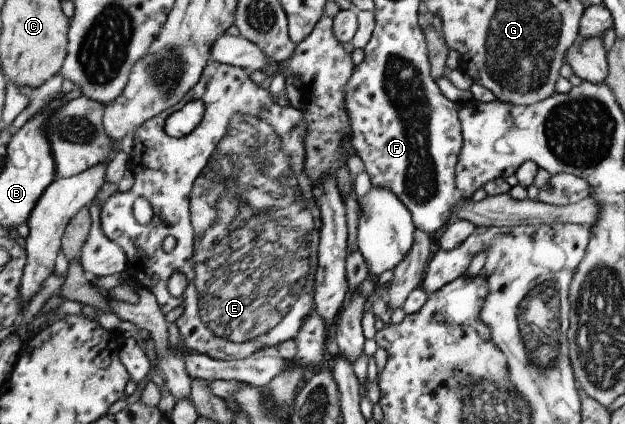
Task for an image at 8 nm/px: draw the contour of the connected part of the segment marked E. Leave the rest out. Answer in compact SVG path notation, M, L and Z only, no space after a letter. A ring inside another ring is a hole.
M212 58L208 62L208 66L205 67L204 75L201 77L200 83L196 87L189 91L183 101L172 106L169 110L163 111L147 123L142 124L139 128L136 128L134 135L134 147L133 150L133 166L140 166L135 168L133 173L134 184L126 192L115 193L102 208L102 227L105 234L121 246L126 251L129 262L127 271L133 276L133 282L137 284L139 288L145 287L151 289L158 298L163 312L171 312L173 308L177 306L184 306L182 315L175 321L176 326L179 328L179 333L182 336L182 340L185 346L191 351L196 351L214 359L222 361L234 361L243 360L253 356L257 350L261 348L267 348L268 346L279 346L285 341L296 339L301 332L301 327L306 318L309 317L316 308L316 274L319 262L320 251L320 238L322 235L322 210L318 201L318 188L315 188L312 178L306 171L306 138L309 132L309 125L305 118L304 112L301 109L294 108L291 105L279 106L277 102L273 102L271 98L271 92L267 88L263 88L258 84L255 84L251 78L249 78L250 71L236 66L226 65ZM199 99L205 104L205 114L201 124L188 134L181 138L172 137L165 128L167 119L175 112L180 111L189 101ZM197 180L197 188L193 192L193 220L191 220L191 206L189 206L189 198L191 198L191 190L193 190L193 184ZM227 190L233 190L235 192L235 199L230 201L221 200L219 198L225 198ZM137 198L145 198L152 207L153 217L146 224L141 225L135 216L133 216L133 204ZM229 224L229 232L223 231ZM175 272L181 272L187 276L188 285L180 298L171 296L169 288L167 288L167 279L171 274Z

